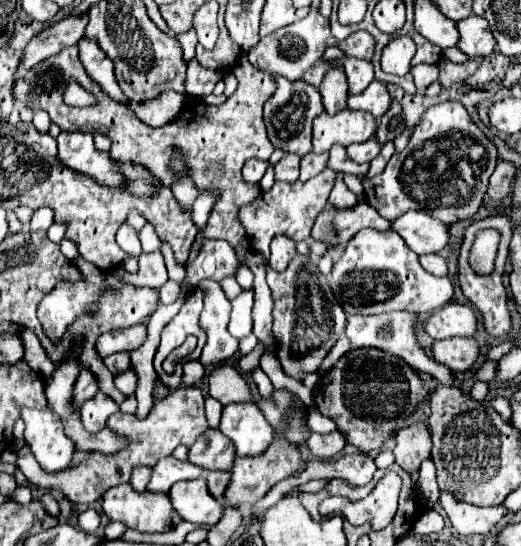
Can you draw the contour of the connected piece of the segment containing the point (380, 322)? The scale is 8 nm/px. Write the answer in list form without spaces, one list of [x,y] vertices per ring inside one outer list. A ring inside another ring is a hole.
[[[387,312],[387,314],[379,314],[379,316],[347,316],[345,334],[347,334],[347,338],[349,338],[353,348],[375,346],[375,348],[387,350],[387,352],[403,358],[405,362],[409,362],[409,366],[413,366],[417,372],[431,374],[431,376],[439,378],[441,384],[451,386],[453,384],[453,378],[451,378],[453,372],[449,368],[437,364],[433,358],[425,356],[425,352],[417,344],[417,338],[415,338],[415,318],[417,318],[417,314],[411,314],[411,312]]]

